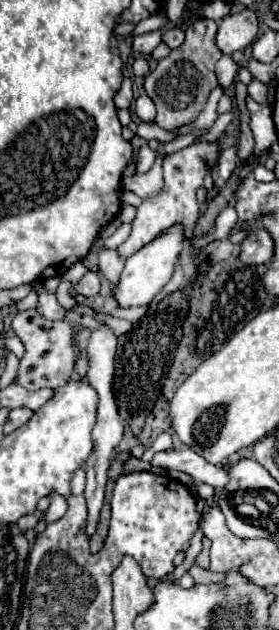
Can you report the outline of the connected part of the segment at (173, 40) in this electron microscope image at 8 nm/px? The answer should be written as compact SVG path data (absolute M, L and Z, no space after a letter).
M174 28L174 30L168 30L162 40L170 46L170 48L180 48L182 46L182 40L184 40L184 30L180 28Z

